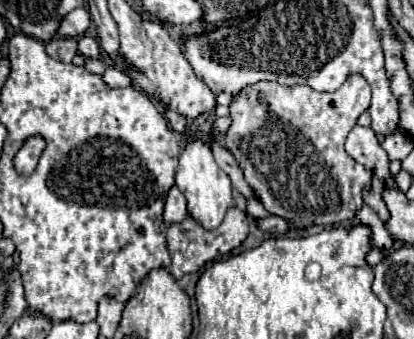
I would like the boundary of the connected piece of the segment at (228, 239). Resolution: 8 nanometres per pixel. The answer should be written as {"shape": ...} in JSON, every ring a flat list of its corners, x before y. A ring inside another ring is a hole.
{"shape":[[232,206,226,212,226,218,222,220,222,224,216,230,204,230,196,220,192,220,190,216,186,220,182,220,180,224,172,224,166,230,166,240,168,240,168,250,172,256,172,264,170,264,170,274,180,280,184,274,192,274,198,272,206,262,218,260,220,256,228,254,230,250,238,248,242,244,242,240,248,236,248,220,246,220,246,212,238,210,236,206]]}

